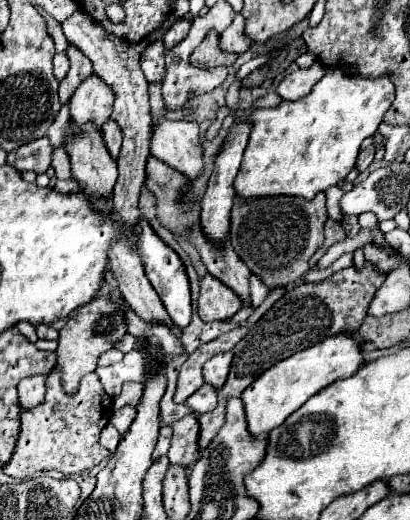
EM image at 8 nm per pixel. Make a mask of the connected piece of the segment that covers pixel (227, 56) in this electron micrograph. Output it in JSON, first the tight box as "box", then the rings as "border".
{"box":[190,31,238,67],"border":[[[210,31],[206,35],[206,39],[198,45],[198,49],[192,53],[190,61],[192,65],[198,65],[198,67],[218,67],[218,65],[232,65],[238,55],[234,53],[222,53],[222,49],[218,49],[218,33]]]}

